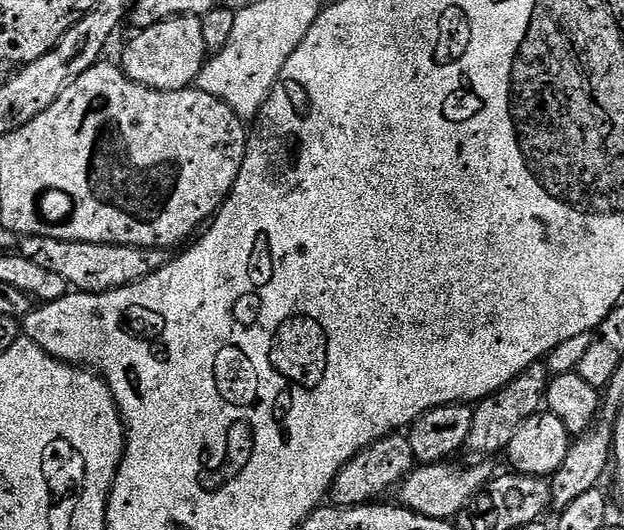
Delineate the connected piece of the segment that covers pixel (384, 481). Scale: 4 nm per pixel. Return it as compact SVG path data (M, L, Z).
M395 432L365 446L356 457L340 468L336 480L330 485L328 502L331 506L368 506L377 503L390 489L401 487L415 468L414 453L409 437Z

